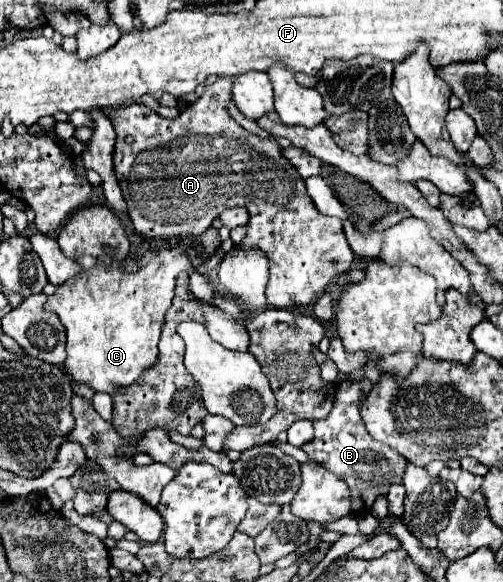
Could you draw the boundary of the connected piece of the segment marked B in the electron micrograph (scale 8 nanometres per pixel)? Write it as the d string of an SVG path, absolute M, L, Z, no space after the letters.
M368 380L340 382L336 390L336 400L332 406L332 412L324 420L314 420L314 438L302 446L302 450L308 454L310 460L318 460L324 464L330 472L342 476L342 480L352 490L352 512L356 514L368 514L372 504L378 498L384 498L388 494L388 488L392 484L400 484L406 468L406 458L394 452L390 446L376 442L360 418L360 398L366 390L366 386L372 386Z

